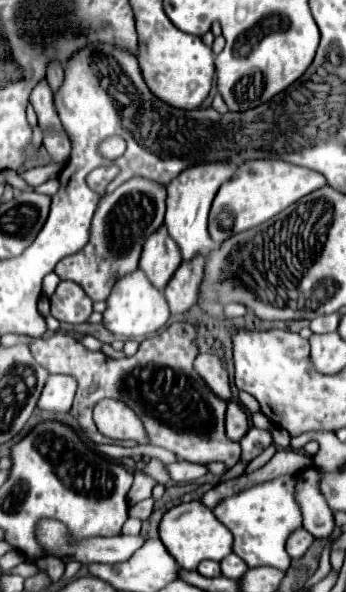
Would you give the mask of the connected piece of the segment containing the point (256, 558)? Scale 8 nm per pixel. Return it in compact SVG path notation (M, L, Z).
M298 475L276 477L266 483L256 483L232 497L226 497L214 507L214 515L222 521L234 535L234 553L242 557L248 567L276 567L286 571L290 567L290 557L284 549L288 533L302 527L300 505L296 505L296 481Z

